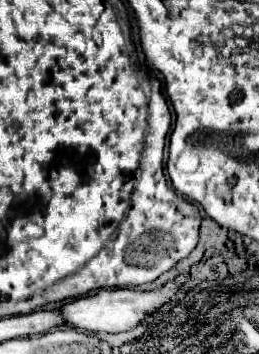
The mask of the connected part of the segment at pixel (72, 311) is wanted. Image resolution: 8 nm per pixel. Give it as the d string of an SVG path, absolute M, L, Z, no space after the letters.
M181 274L173 280L169 280L167 284L149 290L149 292L141 292L141 290L129 290L129 288L105 288L99 290L93 296L85 296L79 300L73 300L69 304L65 304L63 308L59 308L59 312L65 312L65 316L69 316L69 324L85 330L85 332L127 332L137 328L145 318L153 316L155 312L159 312L163 306L171 304L179 292L179 288L187 282L187 276Z

